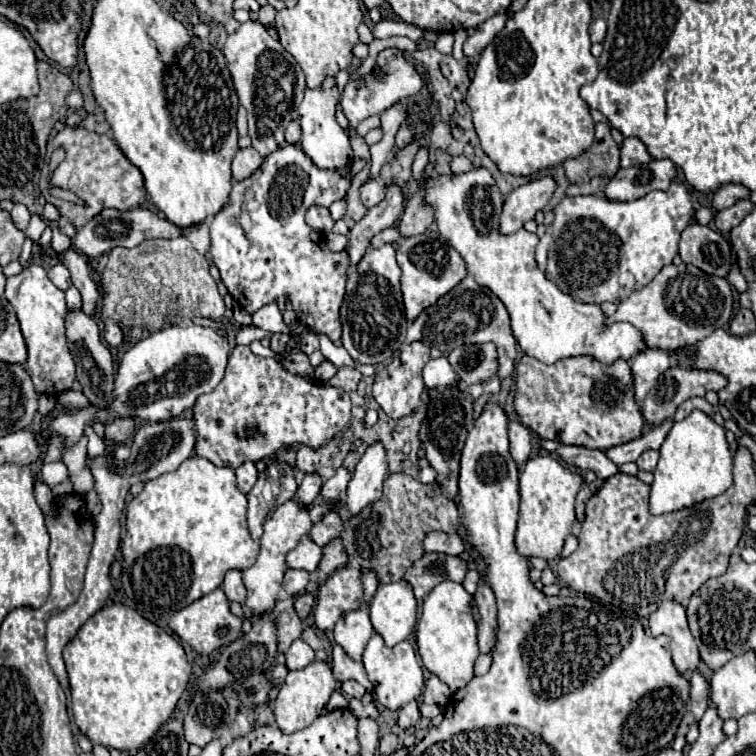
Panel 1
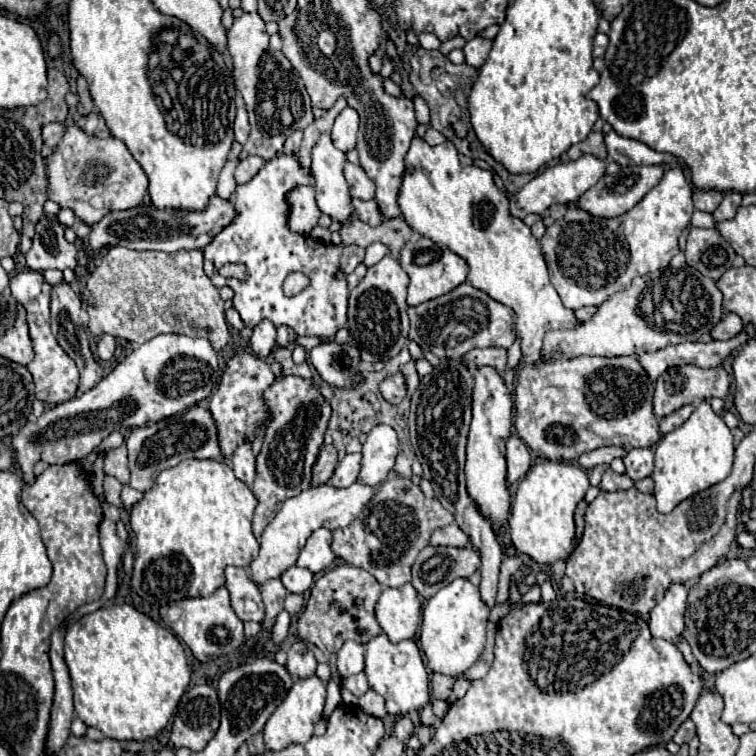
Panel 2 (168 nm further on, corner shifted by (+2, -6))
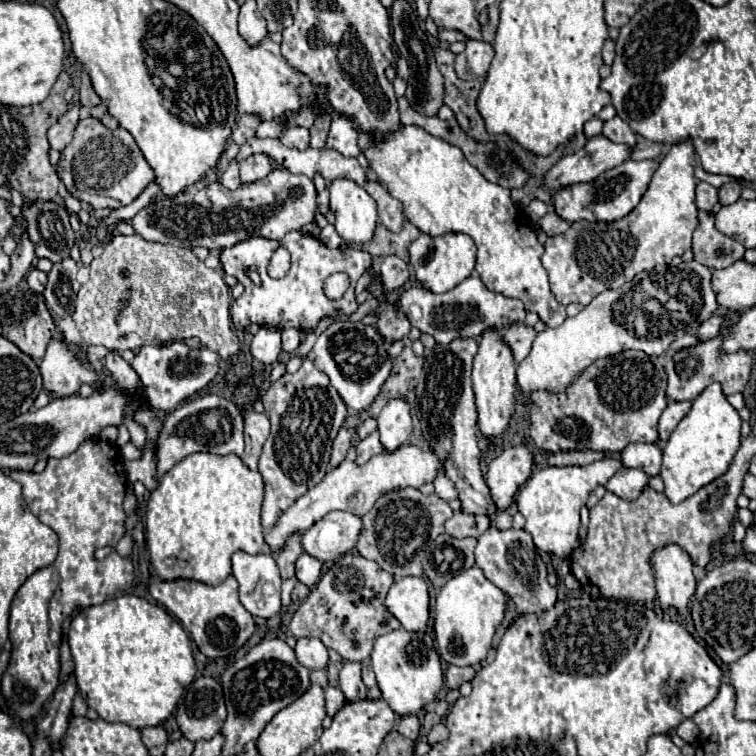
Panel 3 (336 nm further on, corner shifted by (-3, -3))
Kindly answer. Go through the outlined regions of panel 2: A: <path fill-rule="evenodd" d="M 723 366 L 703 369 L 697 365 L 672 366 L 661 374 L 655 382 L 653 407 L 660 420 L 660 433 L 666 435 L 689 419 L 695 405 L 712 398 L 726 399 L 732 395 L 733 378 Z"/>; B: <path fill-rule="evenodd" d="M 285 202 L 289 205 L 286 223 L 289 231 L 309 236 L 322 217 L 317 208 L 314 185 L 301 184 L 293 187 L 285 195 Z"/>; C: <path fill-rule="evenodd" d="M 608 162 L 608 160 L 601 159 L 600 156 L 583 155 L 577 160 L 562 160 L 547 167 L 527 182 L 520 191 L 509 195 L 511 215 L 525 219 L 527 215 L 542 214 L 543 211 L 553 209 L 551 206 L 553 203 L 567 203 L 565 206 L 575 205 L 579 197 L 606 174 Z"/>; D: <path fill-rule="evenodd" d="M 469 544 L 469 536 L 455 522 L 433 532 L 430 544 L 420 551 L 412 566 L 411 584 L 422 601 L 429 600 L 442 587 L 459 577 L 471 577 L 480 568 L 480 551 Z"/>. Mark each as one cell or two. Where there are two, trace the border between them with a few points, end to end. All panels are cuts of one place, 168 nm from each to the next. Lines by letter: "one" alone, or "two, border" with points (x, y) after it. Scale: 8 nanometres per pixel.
A: two, border (694, 405), (692, 403), (684, 404), (666, 414), (660, 420)
B: one
C: one
D: two, border (430, 544), (449, 546), (468, 545)

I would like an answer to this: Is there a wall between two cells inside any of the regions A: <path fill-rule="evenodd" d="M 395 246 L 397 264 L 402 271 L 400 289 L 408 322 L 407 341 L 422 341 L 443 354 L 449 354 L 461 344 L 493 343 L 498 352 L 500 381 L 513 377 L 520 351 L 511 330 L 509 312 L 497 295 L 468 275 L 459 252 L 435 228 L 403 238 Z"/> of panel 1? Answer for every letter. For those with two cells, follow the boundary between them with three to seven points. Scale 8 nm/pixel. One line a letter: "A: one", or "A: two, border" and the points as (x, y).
A: two, border (468, 275), (438, 299), (408, 324)

